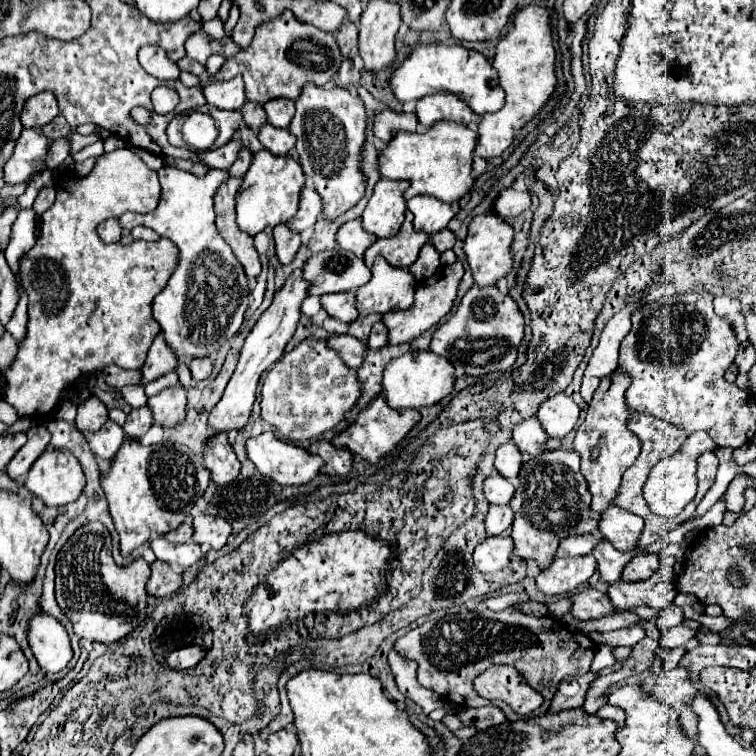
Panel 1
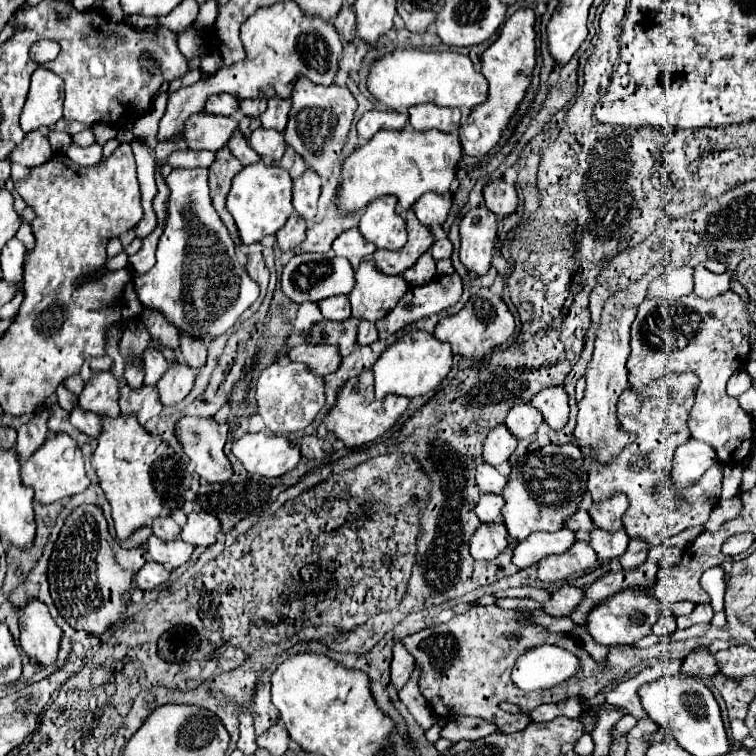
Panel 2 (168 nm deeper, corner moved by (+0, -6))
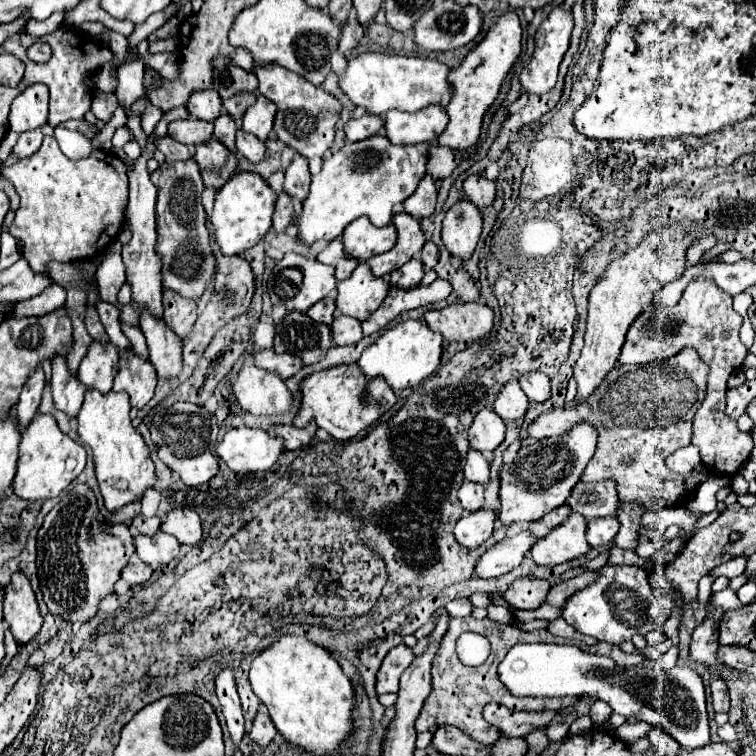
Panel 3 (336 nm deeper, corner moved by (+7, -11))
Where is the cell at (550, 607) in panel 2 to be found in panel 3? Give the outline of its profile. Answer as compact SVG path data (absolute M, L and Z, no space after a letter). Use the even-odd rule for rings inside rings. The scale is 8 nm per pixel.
M525 576L515 580L513 586L503 596L511 606L519 610L537 610L541 604L545 604L549 588L551 584L547 580Z

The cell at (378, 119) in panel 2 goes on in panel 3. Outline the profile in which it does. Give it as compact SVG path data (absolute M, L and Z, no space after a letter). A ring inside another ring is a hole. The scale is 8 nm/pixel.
M365 114L365 116L359 116L359 118L351 118L347 124L345 124L345 136L347 136L347 142L357 142L357 140L365 140L373 134L379 134L383 132L383 118L381 116L375 116L375 114Z

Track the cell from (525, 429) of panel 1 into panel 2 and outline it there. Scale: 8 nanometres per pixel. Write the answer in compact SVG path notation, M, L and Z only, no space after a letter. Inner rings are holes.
M530 403L516 405L506 415L506 425L516 439L524 439L524 437L534 435L540 423L542 423L542 415Z

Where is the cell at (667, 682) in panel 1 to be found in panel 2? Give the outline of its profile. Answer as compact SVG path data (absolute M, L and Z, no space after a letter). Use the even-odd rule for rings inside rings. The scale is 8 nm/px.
M694 649L690 655L686 655L684 663L682 663L682 673L684 675L692 675L692 677L710 677L716 675L718 663L714 659L714 653L708 649Z

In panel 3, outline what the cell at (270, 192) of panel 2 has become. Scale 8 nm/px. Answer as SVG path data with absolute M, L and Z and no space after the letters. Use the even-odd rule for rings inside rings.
M237 172L215 196L213 208L213 236L221 246L221 252L227 256L243 254L247 248L253 248L271 228L271 216L275 212L277 192L257 174L257 172Z

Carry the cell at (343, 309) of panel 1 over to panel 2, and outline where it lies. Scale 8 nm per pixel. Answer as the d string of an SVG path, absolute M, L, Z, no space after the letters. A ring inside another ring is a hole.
M336 295L336 297L328 297L324 301L318 303L324 319L330 321L344 321L350 317L350 303L346 295Z

